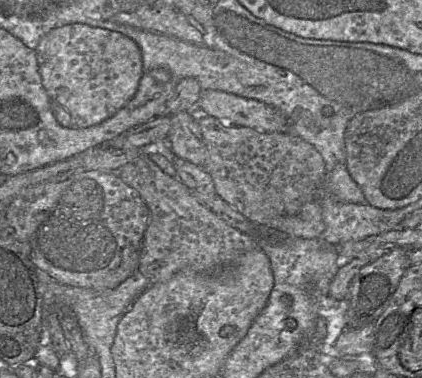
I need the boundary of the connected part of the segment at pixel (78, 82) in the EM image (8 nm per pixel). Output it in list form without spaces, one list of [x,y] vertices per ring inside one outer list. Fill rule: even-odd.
[[[68,24],[48,31],[35,52],[49,97],[70,113],[75,127],[79,128],[100,124],[122,109],[135,96],[144,74],[141,51],[134,40],[119,32],[84,24]]]

